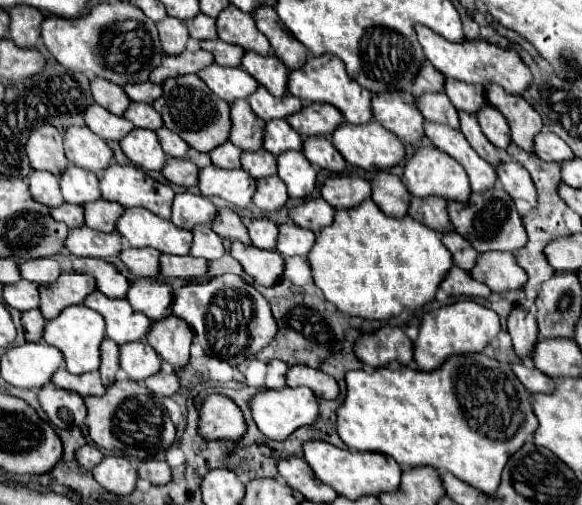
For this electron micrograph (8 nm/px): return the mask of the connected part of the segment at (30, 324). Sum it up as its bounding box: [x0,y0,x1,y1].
[21,309,45,341]

